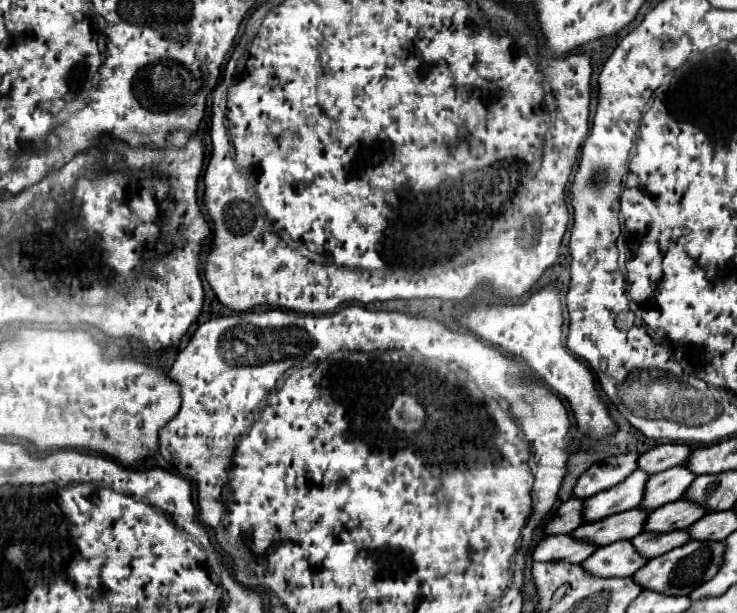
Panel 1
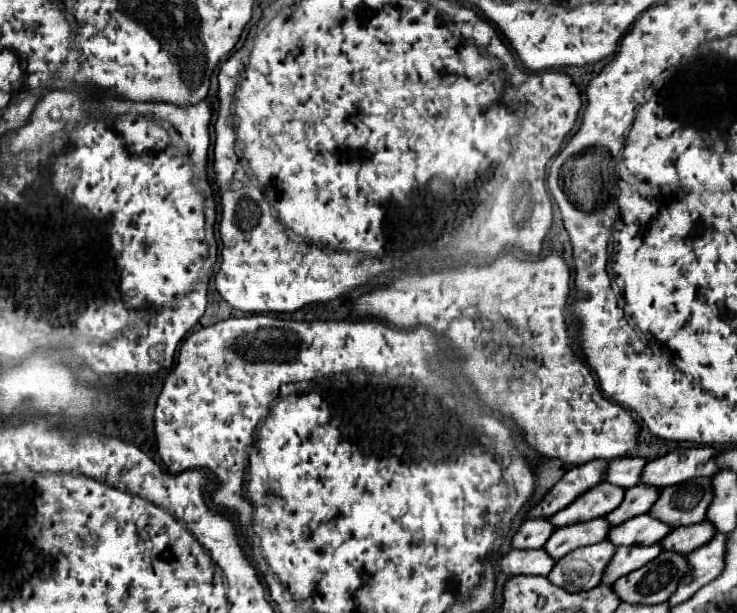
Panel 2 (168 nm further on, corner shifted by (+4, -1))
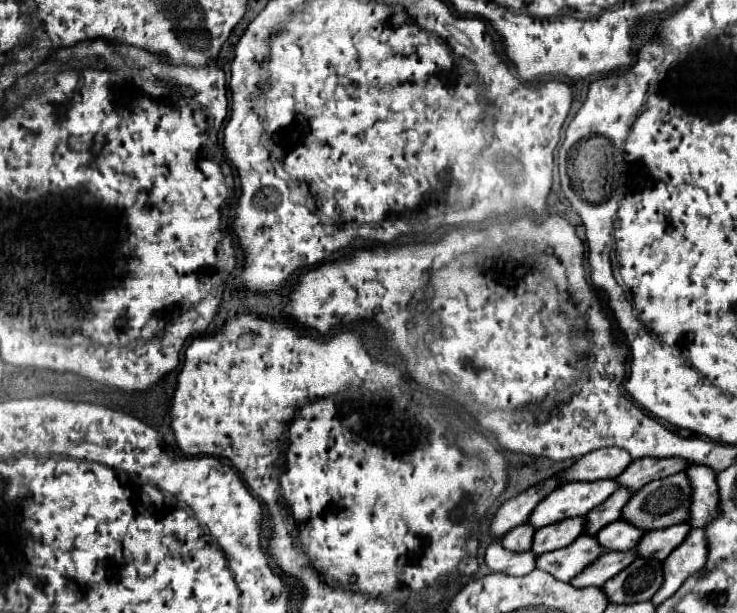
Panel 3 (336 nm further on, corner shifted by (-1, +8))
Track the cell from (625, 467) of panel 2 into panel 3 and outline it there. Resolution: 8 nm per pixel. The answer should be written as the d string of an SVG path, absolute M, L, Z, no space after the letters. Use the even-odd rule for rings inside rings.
M617 447L599 449L597 453L589 453L581 457L573 467L561 473L561 481L597 481L597 479L615 479L619 477L627 465L631 465L629 453Z

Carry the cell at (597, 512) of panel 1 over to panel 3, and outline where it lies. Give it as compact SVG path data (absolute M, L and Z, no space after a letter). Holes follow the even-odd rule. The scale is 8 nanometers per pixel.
M601 479L593 483L565 483L561 489L557 489L557 493L551 493L537 505L529 517L529 523L539 529L565 517L585 517L617 489L619 483L613 479Z

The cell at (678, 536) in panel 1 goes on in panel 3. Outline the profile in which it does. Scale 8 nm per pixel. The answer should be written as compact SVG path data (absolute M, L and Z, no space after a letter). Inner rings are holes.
M605 551L593 565L589 565L583 573L579 573L571 585L573 587L601 587L605 581L609 581L615 573L621 573L629 563L637 559L637 551Z

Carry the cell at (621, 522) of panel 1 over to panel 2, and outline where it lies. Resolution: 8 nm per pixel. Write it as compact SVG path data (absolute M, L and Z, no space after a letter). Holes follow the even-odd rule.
M604 518L570 524L564 528L556 528L542 548L552 560L560 560L562 556L566 556L568 552L580 546L590 546L606 540L608 530L610 530L610 524Z

